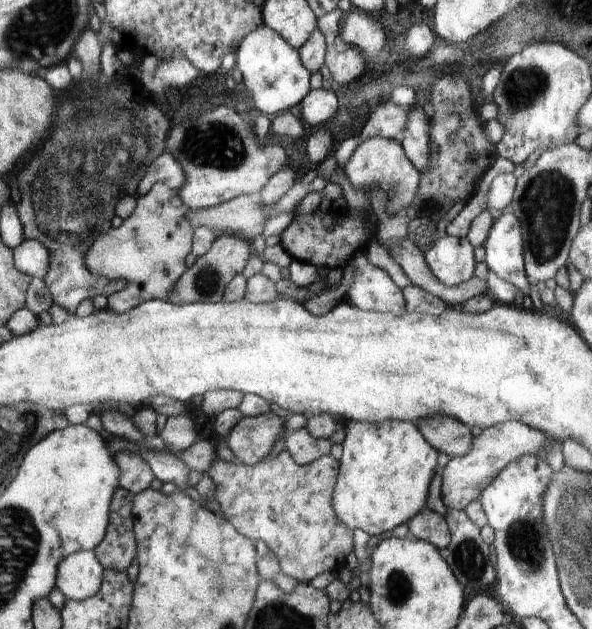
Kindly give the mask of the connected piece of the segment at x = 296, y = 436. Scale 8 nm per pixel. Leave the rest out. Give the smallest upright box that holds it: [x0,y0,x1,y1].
[285,430,332,465]

